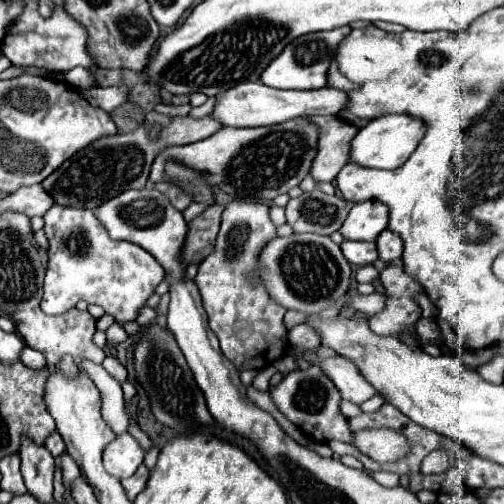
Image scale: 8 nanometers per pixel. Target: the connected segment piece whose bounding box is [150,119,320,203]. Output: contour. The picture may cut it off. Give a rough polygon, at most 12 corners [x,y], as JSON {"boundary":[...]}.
{"boundary":[[308,119],[222,127],[166,147],[238,199],[270,203],[308,173],[320,127]]}

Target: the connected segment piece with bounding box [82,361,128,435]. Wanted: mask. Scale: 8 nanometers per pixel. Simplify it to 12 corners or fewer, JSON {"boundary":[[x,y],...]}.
{"boundary":[[102,365],[82,367],[102,393],[102,417],[116,435],[128,431],[120,383]]}

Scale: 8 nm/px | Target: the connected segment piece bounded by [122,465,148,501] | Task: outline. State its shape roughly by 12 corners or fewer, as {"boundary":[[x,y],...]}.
{"boundary":[[140,465],[132,477],[122,479],[130,501],[146,487],[148,469]]}

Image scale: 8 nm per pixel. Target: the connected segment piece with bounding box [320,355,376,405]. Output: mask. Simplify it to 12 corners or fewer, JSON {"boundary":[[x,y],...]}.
{"boundary":[[348,359],[320,361],[340,395],[356,405],[376,395]]}

